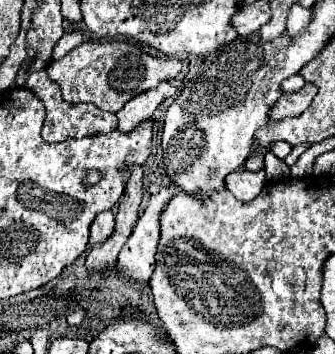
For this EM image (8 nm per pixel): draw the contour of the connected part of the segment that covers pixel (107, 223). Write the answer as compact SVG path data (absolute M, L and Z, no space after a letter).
M103 211L91 225L91 245L107 241L115 231L115 215L111 211Z

